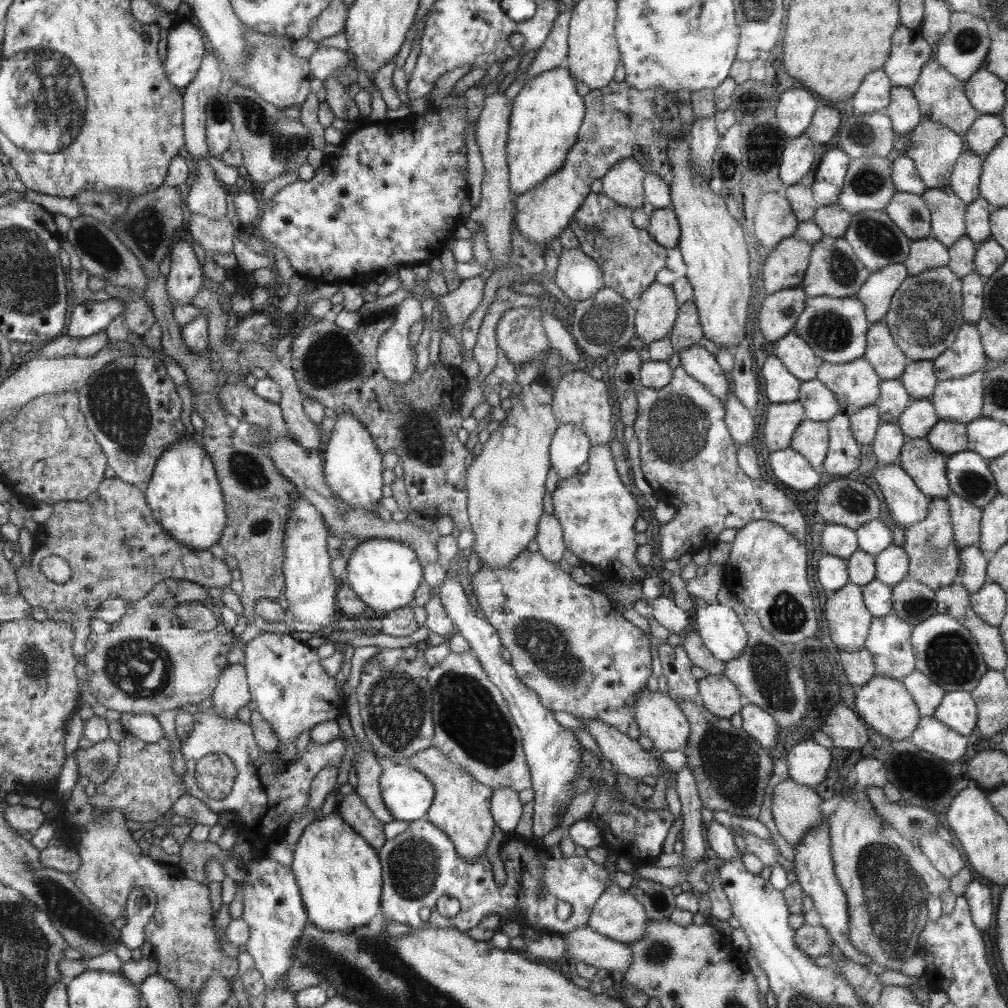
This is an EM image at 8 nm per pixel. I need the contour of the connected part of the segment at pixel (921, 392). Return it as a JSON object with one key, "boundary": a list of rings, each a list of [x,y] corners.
{"boundary":[[[911,361],[902,376],[912,400],[930,399],[935,392],[935,386],[940,381],[935,375],[933,361]]]}

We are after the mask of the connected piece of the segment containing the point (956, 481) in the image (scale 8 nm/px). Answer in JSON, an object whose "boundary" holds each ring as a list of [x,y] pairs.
{"boundary":[[[970,450],[956,452],[946,460],[951,493],[981,509],[999,495],[998,482],[991,471],[990,461],[980,454]]]}

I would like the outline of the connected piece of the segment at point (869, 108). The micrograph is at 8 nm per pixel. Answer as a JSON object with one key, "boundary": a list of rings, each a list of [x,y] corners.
{"boundary":[[[883,68],[871,72],[852,98],[852,104],[856,110],[855,114],[885,112],[891,103],[892,88],[894,88],[894,84]]]}

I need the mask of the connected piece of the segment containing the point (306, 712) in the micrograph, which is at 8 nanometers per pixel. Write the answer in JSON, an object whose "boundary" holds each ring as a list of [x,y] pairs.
{"boundary":[[[264,631],[246,643],[244,648],[244,662],[247,669],[247,681],[251,691],[251,701],[256,704],[258,711],[266,719],[272,730],[279,738],[280,744],[288,744],[296,741],[299,734],[311,730],[315,724],[326,720],[338,720],[344,714],[342,696],[334,688],[334,678],[326,674],[323,666],[320,666],[318,654],[306,646],[306,642],[298,642],[291,633],[272,633]]]}

